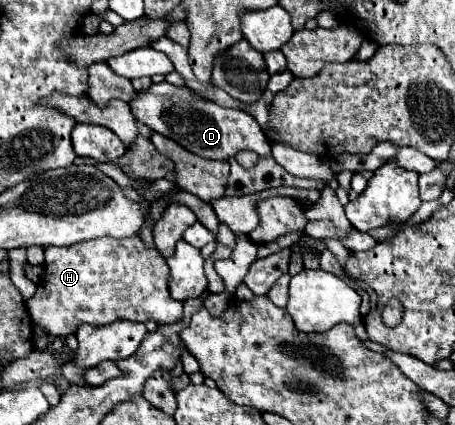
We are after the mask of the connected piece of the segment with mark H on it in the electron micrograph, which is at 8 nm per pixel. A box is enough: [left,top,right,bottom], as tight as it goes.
[25,235,183,337]

